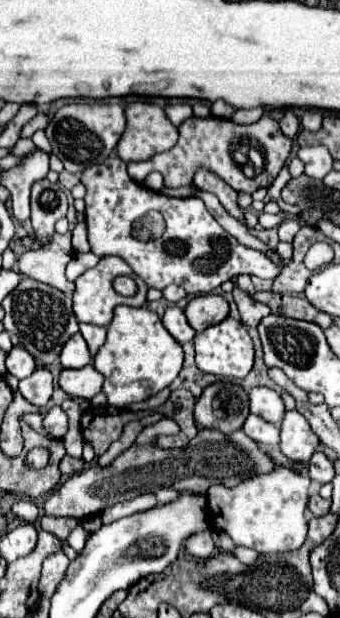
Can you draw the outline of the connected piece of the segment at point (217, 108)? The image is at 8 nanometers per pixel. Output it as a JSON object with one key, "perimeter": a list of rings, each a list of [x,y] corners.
{"perimeter":[[[217,100],[211,104],[211,114],[219,116],[219,118],[229,118],[235,112],[235,108],[231,108],[229,104],[225,104],[223,100]]]}

